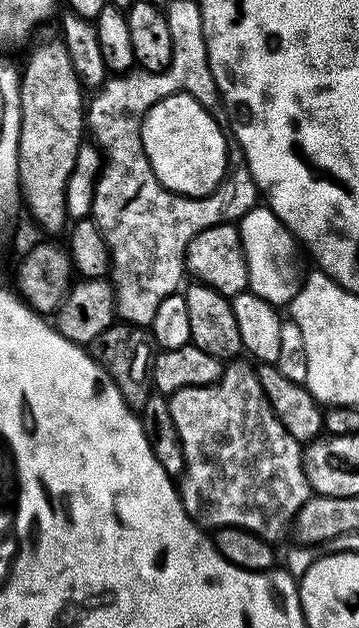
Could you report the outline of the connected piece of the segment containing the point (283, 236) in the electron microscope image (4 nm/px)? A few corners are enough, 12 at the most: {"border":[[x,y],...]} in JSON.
{"border":[[267,206],[238,221],[248,288],[277,306],[302,283],[288,227]]}

